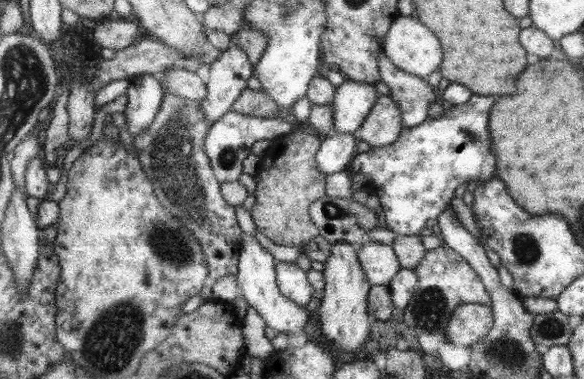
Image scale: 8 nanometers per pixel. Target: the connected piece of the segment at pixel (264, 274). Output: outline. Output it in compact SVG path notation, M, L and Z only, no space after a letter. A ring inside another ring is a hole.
M241 233L241 244L238 246L237 286L246 303L253 307L266 327L276 329L280 333L294 333L306 326L308 315L304 307L299 307L282 294L277 283L274 283L274 259L272 255L258 245L254 236Z

